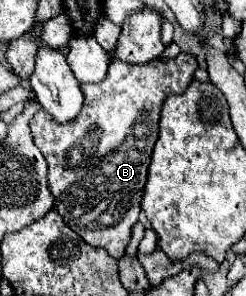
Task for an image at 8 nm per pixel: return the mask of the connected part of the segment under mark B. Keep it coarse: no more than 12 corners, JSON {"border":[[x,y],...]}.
{"border":[[112,59],[62,125],[30,119],[54,209],[114,259],[158,119],[198,63]]}

